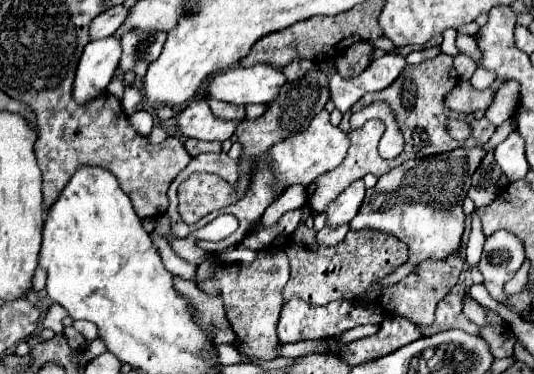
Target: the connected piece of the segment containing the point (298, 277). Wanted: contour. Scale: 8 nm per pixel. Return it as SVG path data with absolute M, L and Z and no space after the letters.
M299 225L287 237L285 253L291 263L291 279L283 289L285 301L289 301L291 297L303 299L313 305L327 305L335 299L357 301L365 295L373 281L383 279L385 273L393 273L409 259L409 249L407 245L403 245L403 241L389 233L375 233L375 229L349 229L345 239L335 247L319 245L315 233L317 231L313 227L309 229L307 225Z

